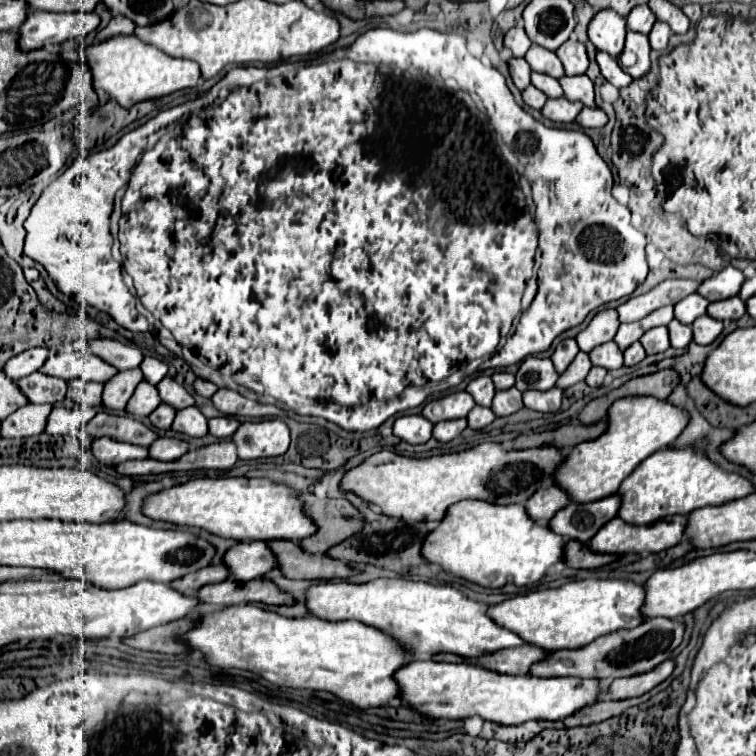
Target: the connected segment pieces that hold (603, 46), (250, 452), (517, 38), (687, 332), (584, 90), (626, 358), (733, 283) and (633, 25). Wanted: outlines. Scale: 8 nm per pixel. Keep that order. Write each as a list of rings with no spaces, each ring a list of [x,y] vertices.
[[[603,8],[599,10],[587,28],[589,40],[595,44],[597,50],[603,50],[617,58],[623,52],[623,42],[625,42],[625,18],[621,18],[615,10]]]
[[[281,418],[243,422],[233,434],[241,460],[281,456],[289,448],[289,428]]]
[[[513,26],[505,36],[503,36],[503,46],[511,50],[513,56],[525,56],[525,52],[531,46],[531,40],[527,38],[523,26]]]
[[[673,320],[667,326],[667,330],[669,330],[669,340],[671,340],[673,348],[687,348],[687,344],[693,340],[691,338],[691,326],[681,324],[679,320]]]
[[[581,74],[581,76],[563,76],[563,78],[559,78],[559,84],[561,84],[567,100],[579,100],[589,108],[595,108],[593,82],[585,74]]]
[[[635,342],[635,344],[631,344],[631,346],[623,352],[623,366],[635,366],[635,364],[639,364],[643,358],[645,358],[645,350],[641,348],[639,342]]]
[[[727,266],[727,268],[723,268],[717,276],[705,280],[705,282],[699,286],[697,292],[699,292],[703,298],[707,298],[709,302],[725,300],[725,298],[729,298],[729,296],[733,298],[733,296],[739,294],[741,284],[745,282],[743,278],[745,278],[745,276],[743,276],[741,270],[737,270],[737,268],[733,268],[733,266]]]
[[[641,4],[641,6],[635,6],[629,16],[627,16],[627,28],[629,30],[635,30],[635,32],[643,32],[643,34],[649,34],[649,28],[655,24],[655,16],[653,12],[649,10],[647,4]]]

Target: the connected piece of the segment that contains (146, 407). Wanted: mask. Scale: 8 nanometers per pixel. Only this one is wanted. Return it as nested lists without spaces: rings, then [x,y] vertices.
[[[139,382],[131,400],[127,402],[125,412],[131,416],[149,416],[161,404],[157,396],[157,388],[149,382]]]

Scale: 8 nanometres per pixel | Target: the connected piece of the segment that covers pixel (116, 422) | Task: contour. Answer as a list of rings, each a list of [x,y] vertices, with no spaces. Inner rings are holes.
[[[97,412],[83,426],[83,430],[91,438],[109,436],[113,440],[127,442],[127,444],[137,444],[137,446],[149,446],[157,438],[157,434],[151,428],[133,420],[131,416],[115,416],[115,414],[109,414],[109,412]]]

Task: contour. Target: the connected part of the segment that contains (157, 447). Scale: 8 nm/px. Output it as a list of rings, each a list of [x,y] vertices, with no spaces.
[[[159,438],[149,446],[149,458],[155,460],[177,460],[189,450],[189,444],[179,438]]]

